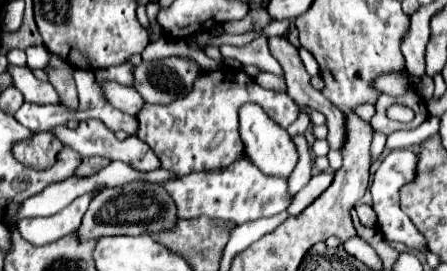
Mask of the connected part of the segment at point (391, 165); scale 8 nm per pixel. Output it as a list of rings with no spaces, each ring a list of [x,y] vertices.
[[[391,150],[385,156],[385,160],[381,162],[379,170],[375,172],[369,190],[373,196],[373,210],[377,212],[377,226],[383,232],[383,238],[387,242],[401,242],[417,252],[427,252],[425,238],[419,234],[419,230],[413,226],[413,222],[409,222],[405,212],[399,208],[399,188],[407,182],[413,182],[415,168],[417,168],[417,156],[411,150]]]

